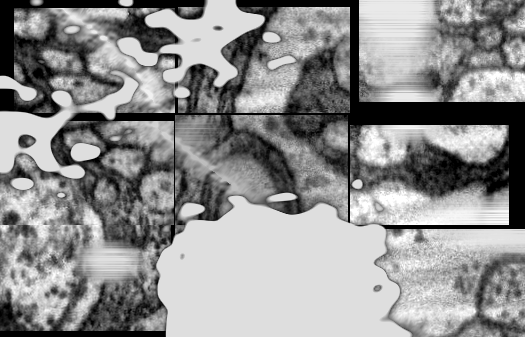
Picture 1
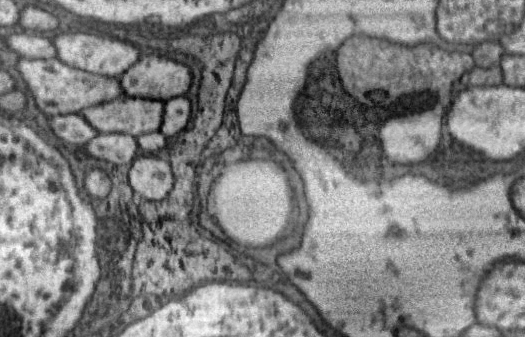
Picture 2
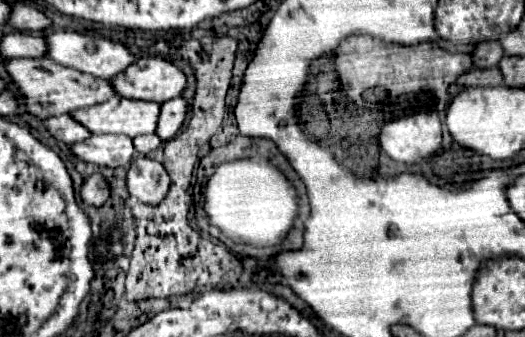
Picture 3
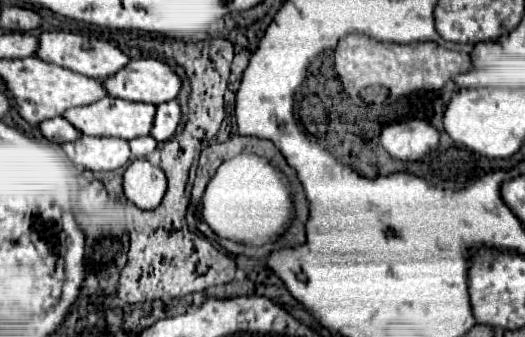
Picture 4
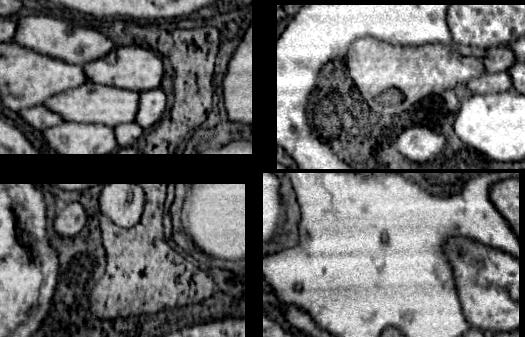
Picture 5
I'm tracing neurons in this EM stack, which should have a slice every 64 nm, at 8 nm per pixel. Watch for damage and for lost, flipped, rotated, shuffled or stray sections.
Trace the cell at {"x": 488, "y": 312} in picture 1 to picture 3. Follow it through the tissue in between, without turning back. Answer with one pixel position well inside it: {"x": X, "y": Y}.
{"x": 510, "y": 294}

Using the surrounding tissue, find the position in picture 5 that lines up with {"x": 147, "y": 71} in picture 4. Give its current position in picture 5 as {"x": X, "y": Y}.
{"x": 136, "y": 56}

